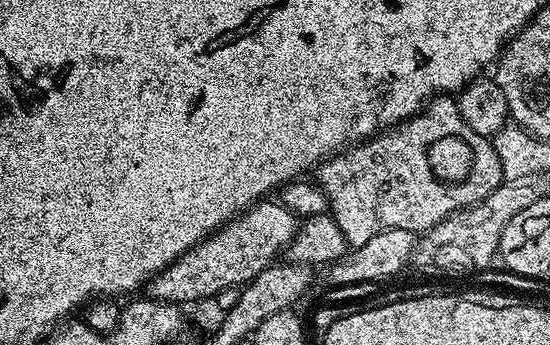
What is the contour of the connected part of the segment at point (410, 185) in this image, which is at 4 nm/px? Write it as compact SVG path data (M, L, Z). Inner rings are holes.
M441 94L409 121L426 124L422 130L416 130L416 126L410 130L402 120L394 126L394 134L381 130L319 165L318 186L328 199L328 212L350 246L370 242L374 234L391 228L427 233L459 209L482 202L505 181L496 147L489 137L474 134L462 122L455 99ZM430 140L436 140L434 150L432 156L424 158L422 146Z

